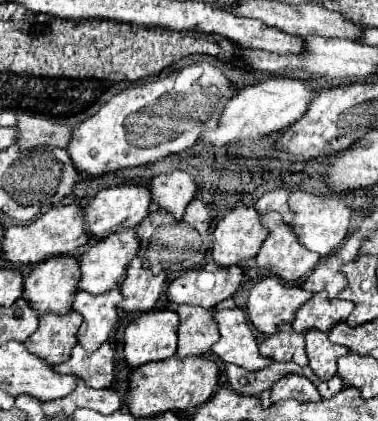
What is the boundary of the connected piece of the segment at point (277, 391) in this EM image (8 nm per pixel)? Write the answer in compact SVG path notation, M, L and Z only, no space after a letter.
M285 375L271 387L271 401L283 399L297 399L297 401L317 401L319 393L317 387L303 375Z

